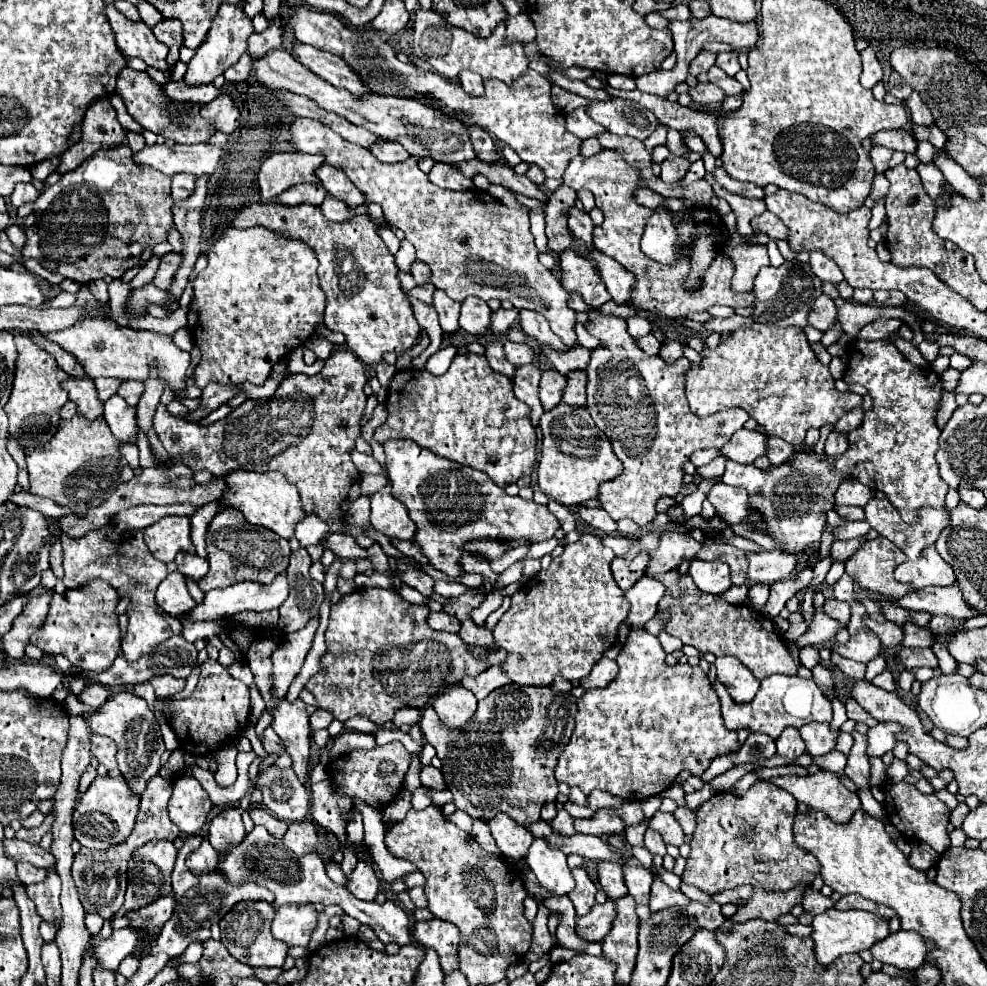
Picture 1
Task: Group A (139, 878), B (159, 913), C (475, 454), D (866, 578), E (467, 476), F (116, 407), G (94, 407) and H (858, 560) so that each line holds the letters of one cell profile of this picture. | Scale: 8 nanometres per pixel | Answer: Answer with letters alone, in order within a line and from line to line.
A
B
C
D H
E
F
G

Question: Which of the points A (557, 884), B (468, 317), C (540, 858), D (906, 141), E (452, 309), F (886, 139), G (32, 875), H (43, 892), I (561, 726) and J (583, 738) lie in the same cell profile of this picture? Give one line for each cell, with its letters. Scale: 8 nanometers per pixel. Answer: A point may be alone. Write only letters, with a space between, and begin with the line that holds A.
A C
B
D F
E
G
H
I
J

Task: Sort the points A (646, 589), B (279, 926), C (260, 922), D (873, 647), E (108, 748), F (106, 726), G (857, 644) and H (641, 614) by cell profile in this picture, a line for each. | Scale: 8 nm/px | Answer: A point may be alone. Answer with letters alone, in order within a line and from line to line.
A H
B
C
D G
E
F

